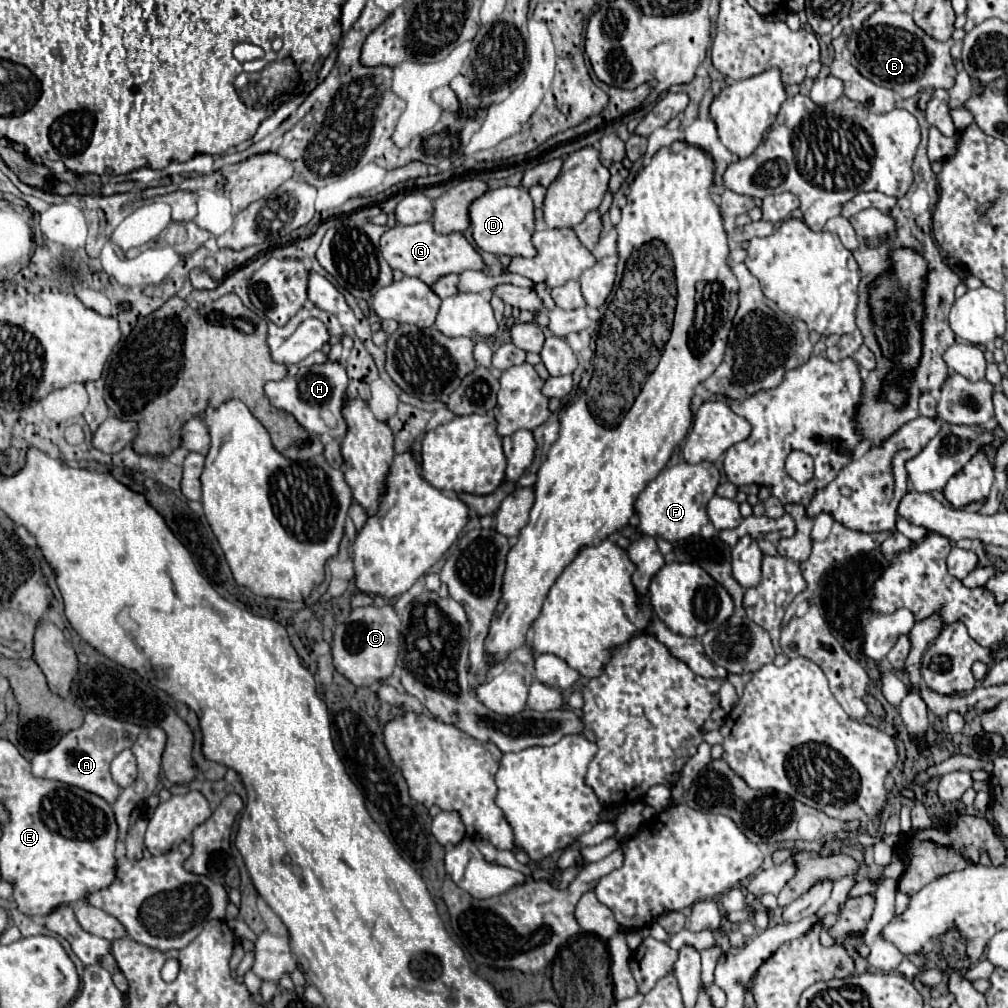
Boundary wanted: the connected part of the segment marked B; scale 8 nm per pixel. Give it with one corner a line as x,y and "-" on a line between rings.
878,9
858,31
850,35
848,51
852,55
852,65
870,81
876,85
882,85
886,89
892,89
898,97
914,97
918,91
934,87
934,89
950,89
954,85
954,79
958,75
954,67
954,59
950,55
950,47
954,45
954,39
948,39
944,43
936,41
934,37
926,35
912,19
912,15
902,11
884,11

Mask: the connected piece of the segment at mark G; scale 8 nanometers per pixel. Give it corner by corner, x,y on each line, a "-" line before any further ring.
430,221
416,225
396,225
382,235
382,255
392,269
400,269
408,277
420,277
424,283
434,285
440,277
456,273
460,275
466,269
488,271
482,255
468,243
462,233
436,233

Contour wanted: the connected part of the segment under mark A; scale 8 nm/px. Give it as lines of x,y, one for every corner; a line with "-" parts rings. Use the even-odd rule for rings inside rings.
90,711
80,729
66,733
62,737
62,741
48,753
36,753
32,757
32,773
36,777
56,779
56,781
80,787
88,793
100,795
108,803
114,803
120,789
118,789
118,785
114,785
114,781
110,777
110,763
122,749
132,747
138,733
140,733
140,727
134,723
120,721
120,719
114,719
108,715
96,715

